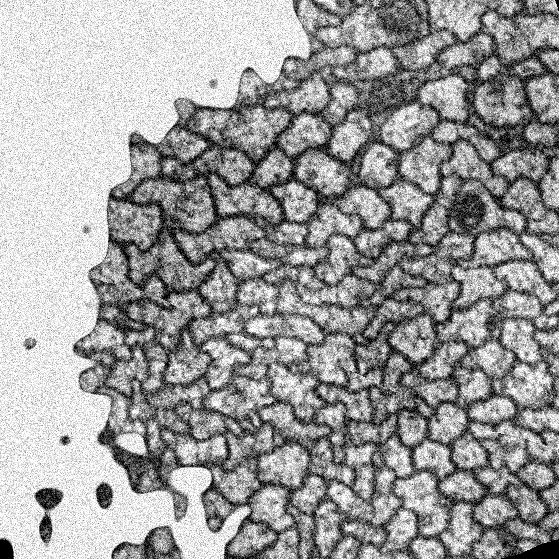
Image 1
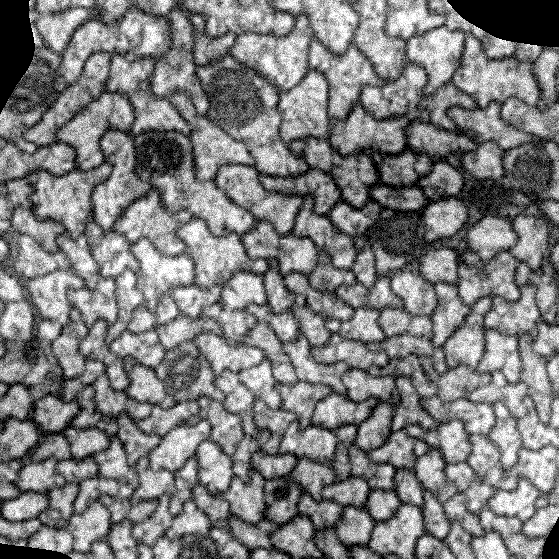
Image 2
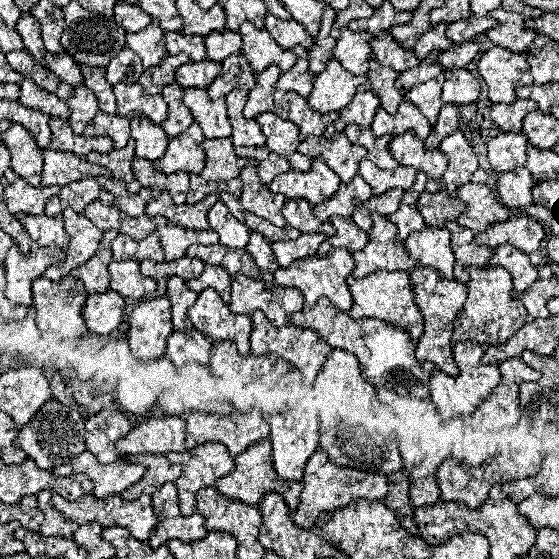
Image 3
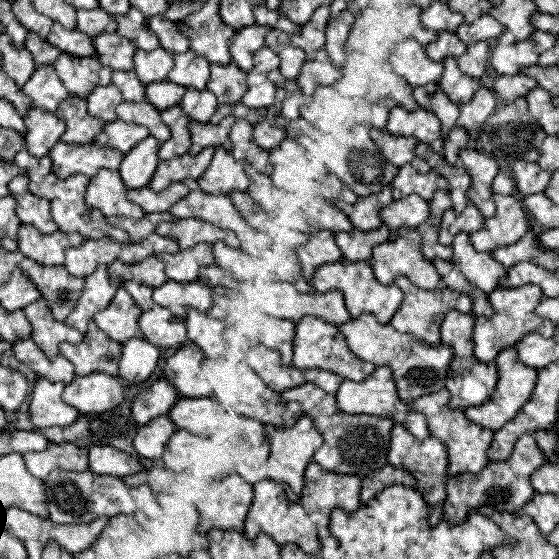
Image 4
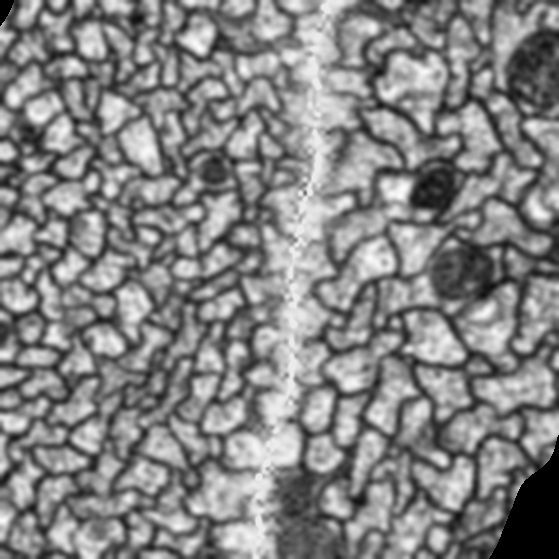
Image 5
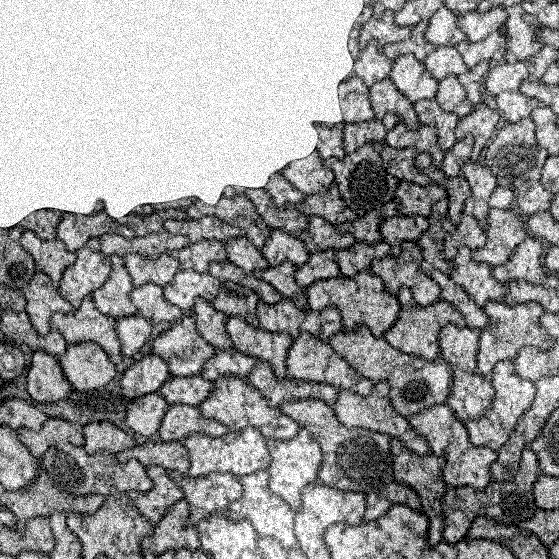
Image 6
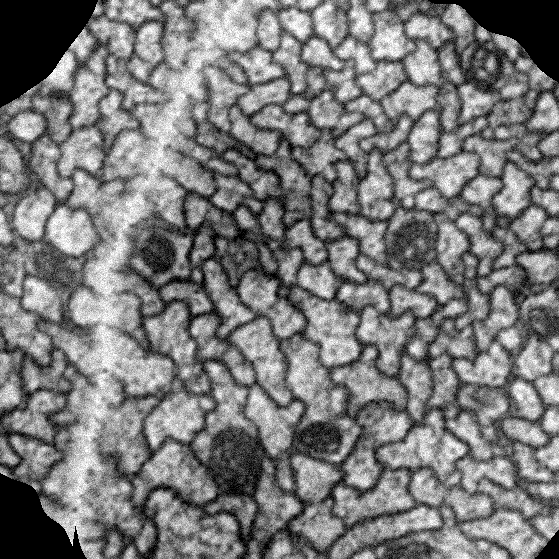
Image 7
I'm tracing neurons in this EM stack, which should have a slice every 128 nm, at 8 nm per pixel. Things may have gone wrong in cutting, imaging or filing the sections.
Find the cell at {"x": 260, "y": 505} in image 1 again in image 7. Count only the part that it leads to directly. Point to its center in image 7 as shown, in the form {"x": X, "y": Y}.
{"x": 491, "y": 152}

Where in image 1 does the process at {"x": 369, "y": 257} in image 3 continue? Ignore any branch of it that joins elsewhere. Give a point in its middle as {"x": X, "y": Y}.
{"x": 167, "y": 325}

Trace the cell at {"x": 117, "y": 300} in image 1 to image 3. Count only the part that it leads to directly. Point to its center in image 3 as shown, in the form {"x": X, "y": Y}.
{"x": 388, "y": 296}

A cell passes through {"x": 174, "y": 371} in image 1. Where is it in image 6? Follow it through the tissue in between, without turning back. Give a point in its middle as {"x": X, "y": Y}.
{"x": 394, "y": 230}

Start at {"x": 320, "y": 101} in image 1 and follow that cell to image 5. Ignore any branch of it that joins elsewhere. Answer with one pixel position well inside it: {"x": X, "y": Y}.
{"x": 347, "y": 426}

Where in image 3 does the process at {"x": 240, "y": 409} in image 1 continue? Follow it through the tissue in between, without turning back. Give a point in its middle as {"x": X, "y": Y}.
{"x": 343, "y": 158}

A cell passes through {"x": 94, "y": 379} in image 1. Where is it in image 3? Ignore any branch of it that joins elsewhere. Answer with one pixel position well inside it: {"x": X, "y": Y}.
{"x": 483, "y": 209}

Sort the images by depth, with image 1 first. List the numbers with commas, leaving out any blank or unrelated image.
1, 4, 6, 7, 2, 5, 3

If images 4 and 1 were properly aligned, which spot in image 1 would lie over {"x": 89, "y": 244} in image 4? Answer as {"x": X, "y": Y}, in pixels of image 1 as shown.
{"x": 465, "y": 267}

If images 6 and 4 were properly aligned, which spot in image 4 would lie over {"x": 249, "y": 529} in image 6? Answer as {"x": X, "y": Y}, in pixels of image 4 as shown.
{"x": 262, "y": 530}

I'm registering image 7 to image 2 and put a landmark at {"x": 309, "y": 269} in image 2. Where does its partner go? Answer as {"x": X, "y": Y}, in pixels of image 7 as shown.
{"x": 252, "y": 264}

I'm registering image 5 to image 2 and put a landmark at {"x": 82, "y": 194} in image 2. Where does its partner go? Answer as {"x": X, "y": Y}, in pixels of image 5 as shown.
{"x": 418, "y": 102}

